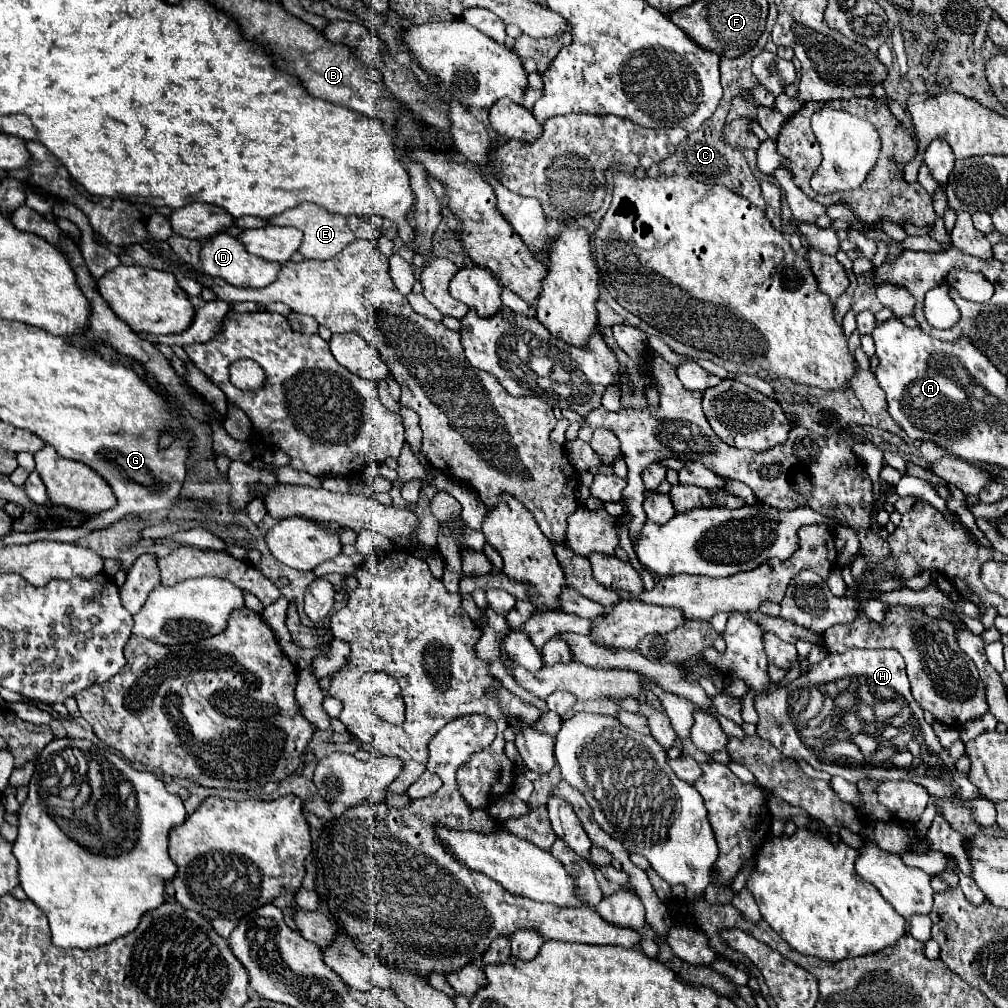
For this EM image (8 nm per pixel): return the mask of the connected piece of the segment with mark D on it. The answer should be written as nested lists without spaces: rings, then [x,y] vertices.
[[[220,232],[208,240],[202,242],[200,250],[200,270],[206,272],[212,278],[222,278],[232,286],[244,286],[244,288],[262,288],[276,280],[278,276],[278,262],[262,262],[262,258],[254,258],[254,254],[246,254],[242,242],[226,232]]]

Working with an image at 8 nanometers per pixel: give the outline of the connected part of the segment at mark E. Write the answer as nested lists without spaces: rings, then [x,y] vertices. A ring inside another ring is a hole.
[[[300,204],[296,208],[290,208],[274,218],[268,218],[268,224],[276,224],[276,226],[294,226],[298,230],[302,230],[304,238],[302,238],[302,246],[298,248],[298,252],[304,258],[316,258],[316,260],[328,260],[334,258],[342,248],[346,248],[350,242],[354,240],[364,240],[364,238],[380,238],[380,230],[374,228],[366,218],[358,218],[358,216],[346,216],[340,218],[340,214],[330,214],[328,210],[322,210],[320,206],[314,204]]]

